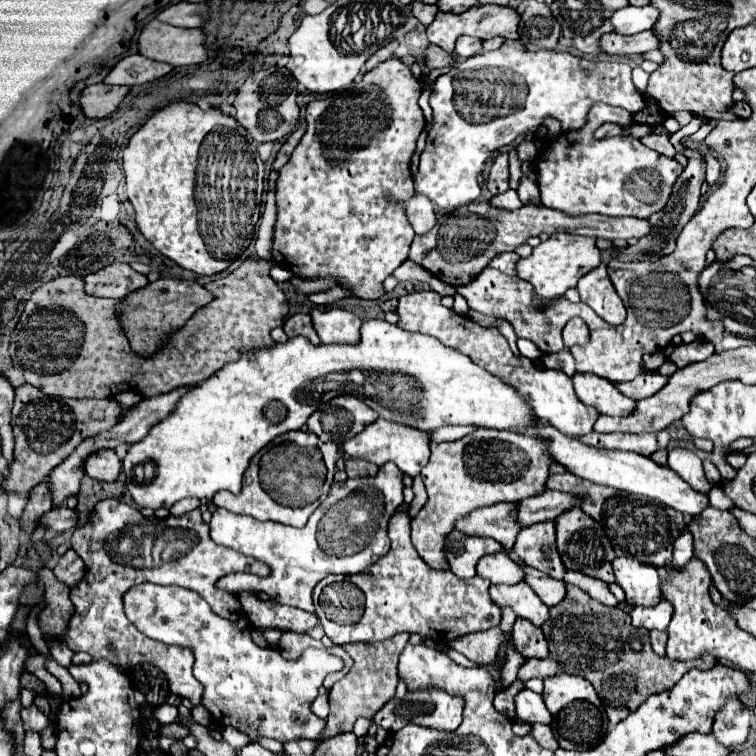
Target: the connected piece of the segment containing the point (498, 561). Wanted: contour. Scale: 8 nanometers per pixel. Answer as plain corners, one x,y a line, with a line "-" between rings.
503,551
479,559
477,575
489,579
491,583
505,583
505,585
517,585
525,579
523,565

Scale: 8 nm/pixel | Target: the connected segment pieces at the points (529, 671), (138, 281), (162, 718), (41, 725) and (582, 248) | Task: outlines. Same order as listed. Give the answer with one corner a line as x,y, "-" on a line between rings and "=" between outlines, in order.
545,657
545,659
527,659
523,665
521,665
521,669
519,669
519,679
523,679
523,681
527,681
527,679
533,679
533,677
539,677
539,679
545,679
545,677
551,677
551,675
555,675
555,673
559,673
559,665
553,661
553,659
549,659
549,657
=
113,263
97,273
91,273
85,277
87,293
97,297
127,297
137,289
143,289
147,285
147,277
133,271
125,263
=
161,705
157,711
155,711
155,717
159,723
167,725
167,723
173,723
177,721
177,707
173,705
=
31,705
31,707
27,707
27,709
21,709
21,719
23,719
23,727
25,727
25,731
41,733
41,731
49,725
47,715
41,713
35,705
=
553,233
541,241
533,253
525,259
519,259
515,265
517,277
533,285
533,305
537,309
549,307
549,303
561,299
567,289
575,287
577,281
595,269
601,263
601,251
595,247
593,237
581,237
571,233

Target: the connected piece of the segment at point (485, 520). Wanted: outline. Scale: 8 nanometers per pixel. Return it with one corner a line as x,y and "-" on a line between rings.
519,501
495,503
491,507
481,507
471,511
467,517
455,523
457,529
467,531
469,535
487,535
503,545
505,551
511,551
515,545
515,537
521,531
517,523
517,507

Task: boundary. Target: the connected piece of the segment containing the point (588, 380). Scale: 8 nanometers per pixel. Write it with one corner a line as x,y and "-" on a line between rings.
573,375
575,393
581,403
595,407
601,415
629,415
635,411
637,401
625,397
613,383
599,379
597,375

